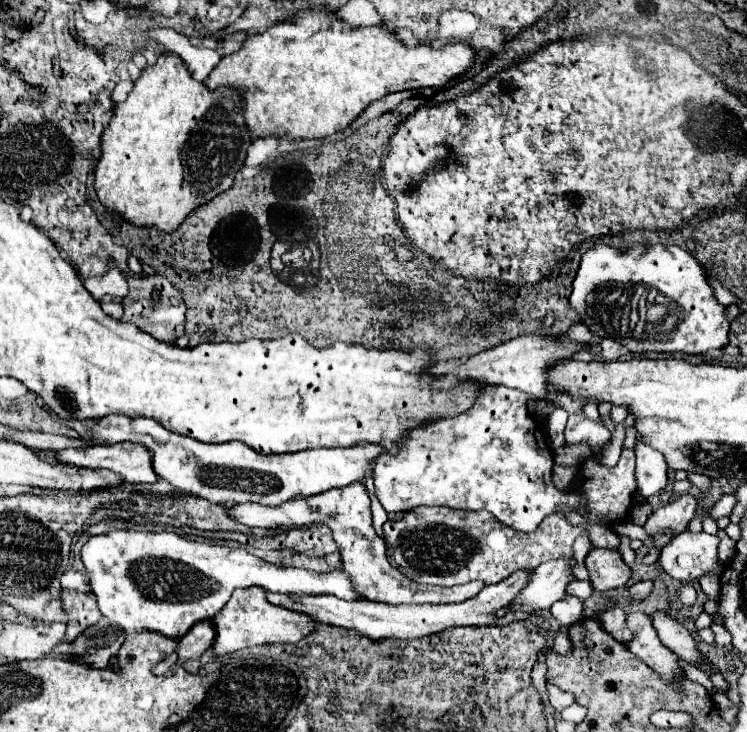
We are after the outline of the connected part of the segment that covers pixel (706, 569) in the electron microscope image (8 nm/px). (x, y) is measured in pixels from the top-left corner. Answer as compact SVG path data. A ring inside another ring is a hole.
M680 533L676 539L672 539L670 545L666 545L660 553L660 565L664 567L664 571L680 581L680 583L696 583L700 577L708 575L708 573L714 573L714 575L720 575L724 565L720 563L718 559L718 543L720 539L714 537L714 535L708 535L708 533Z

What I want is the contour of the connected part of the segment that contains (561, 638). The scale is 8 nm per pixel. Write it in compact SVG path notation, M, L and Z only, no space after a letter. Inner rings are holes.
M558 631L558 636L554 640L553 650L561 655L566 655L570 650L570 641L567 633Z

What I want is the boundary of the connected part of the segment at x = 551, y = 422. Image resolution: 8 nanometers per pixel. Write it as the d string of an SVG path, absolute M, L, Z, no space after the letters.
M556 409L550 417L548 417L548 423L546 423L546 433L550 437L550 443L554 449L566 445L564 443L564 427L566 427L566 419L568 419L568 413L564 409Z

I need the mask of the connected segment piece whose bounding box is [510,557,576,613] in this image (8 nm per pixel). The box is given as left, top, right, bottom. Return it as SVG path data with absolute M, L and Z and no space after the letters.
M556 559L540 565L530 585L514 599L510 611L544 611L550 609L552 603L562 601L566 597L566 585L576 579L574 571L568 569L568 561Z

